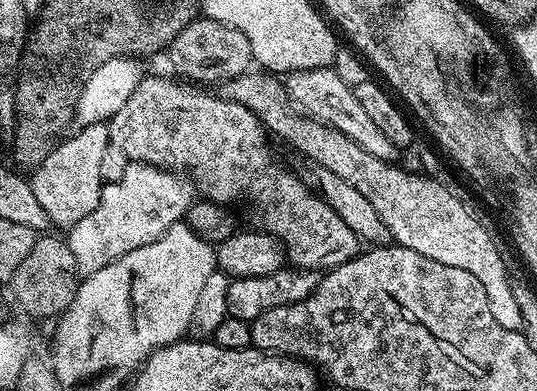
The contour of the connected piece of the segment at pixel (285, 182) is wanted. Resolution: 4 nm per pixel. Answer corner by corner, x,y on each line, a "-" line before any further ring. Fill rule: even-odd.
142,77
123,108
107,122
110,143
123,148
129,162
145,162
160,170
180,172
191,183
192,189
201,193
198,195
202,199
226,208
242,206
247,217
261,222
257,223
260,229
277,239
283,247
284,257
288,261
290,258
293,261
290,263
298,270
328,272
334,266
357,257
359,239
355,231
343,222
339,212
335,212
335,208
325,202
320,193
312,194
308,184
295,171
288,170
283,163
273,159
273,146
269,143
271,135
257,115
227,97
216,98
208,94
205,91
208,89
194,88
169,78

